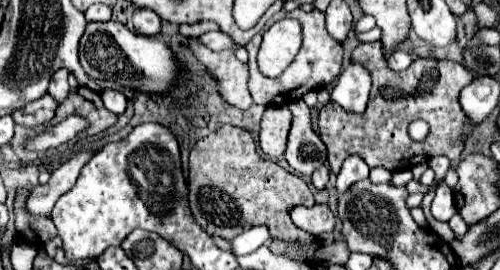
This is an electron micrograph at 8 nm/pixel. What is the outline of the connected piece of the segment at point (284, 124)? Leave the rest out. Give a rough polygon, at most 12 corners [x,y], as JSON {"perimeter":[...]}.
{"perimeter":[[269,106],[261,118],[259,144],[269,158],[285,152],[291,112]]}

